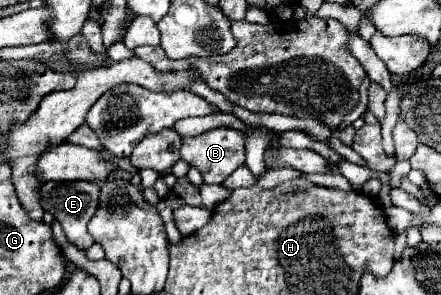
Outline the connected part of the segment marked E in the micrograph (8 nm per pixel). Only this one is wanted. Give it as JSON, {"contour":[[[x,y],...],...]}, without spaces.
{"contour":[[[50,180],[50,182],[44,182],[40,196],[42,196],[42,208],[46,212],[50,212],[62,224],[68,240],[74,242],[80,250],[88,250],[94,244],[94,238],[90,238],[86,226],[100,206],[100,184],[94,184],[94,182],[54,182],[54,180]]]}

